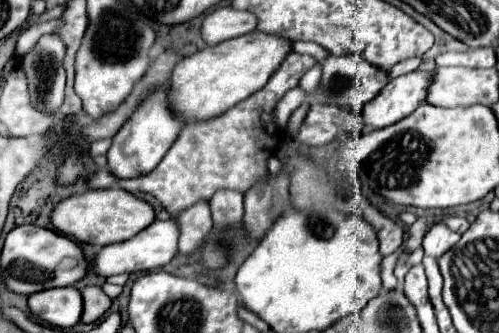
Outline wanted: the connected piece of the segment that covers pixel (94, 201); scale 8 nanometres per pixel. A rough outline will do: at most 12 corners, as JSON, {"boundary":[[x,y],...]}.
{"boundary":[[118,187],[84,191],[50,213],[58,233],[98,247],[154,221]]}

